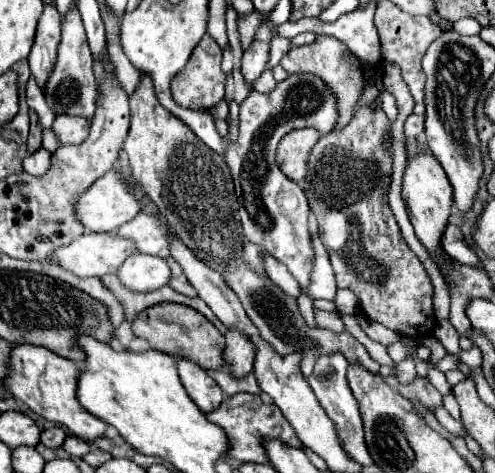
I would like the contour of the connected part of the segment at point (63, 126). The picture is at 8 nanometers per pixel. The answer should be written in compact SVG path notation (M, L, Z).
M58 116L52 124L52 132L58 138L60 146L68 144L82 144L88 138L90 122L84 122L84 118L72 118L72 116Z

